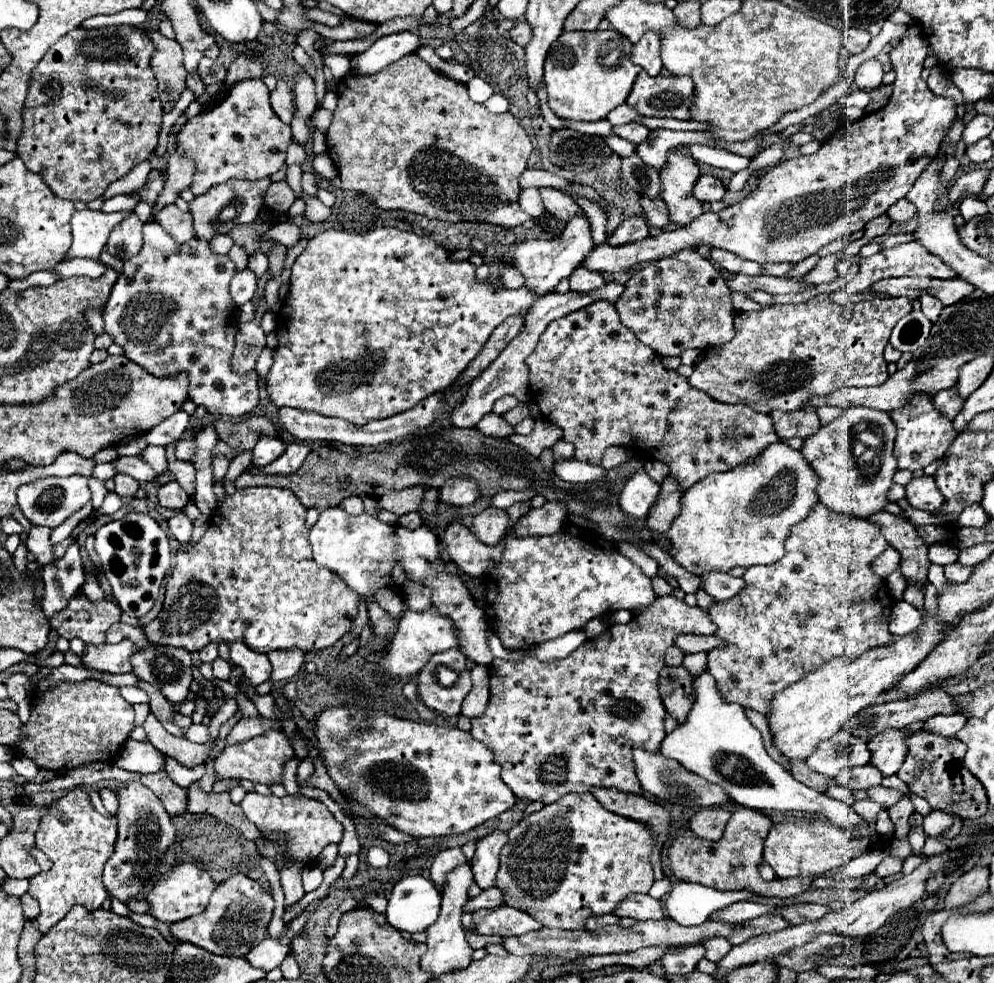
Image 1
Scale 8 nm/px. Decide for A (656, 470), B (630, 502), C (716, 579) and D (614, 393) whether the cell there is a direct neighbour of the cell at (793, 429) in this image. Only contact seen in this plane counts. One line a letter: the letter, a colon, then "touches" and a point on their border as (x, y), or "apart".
A: apart
B: apart
C: apart
D: touches (773, 427)

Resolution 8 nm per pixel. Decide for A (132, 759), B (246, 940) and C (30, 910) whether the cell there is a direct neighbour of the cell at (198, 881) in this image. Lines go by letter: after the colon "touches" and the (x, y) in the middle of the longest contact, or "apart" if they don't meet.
A: apart
B: touches (198, 913)
C: apart

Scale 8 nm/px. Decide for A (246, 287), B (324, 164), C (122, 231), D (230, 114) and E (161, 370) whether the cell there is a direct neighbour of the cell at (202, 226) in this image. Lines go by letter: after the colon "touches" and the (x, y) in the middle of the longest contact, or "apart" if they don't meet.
A: apart
B: apart
C: apart
D: touches (229, 180)
E: touches (201, 240)

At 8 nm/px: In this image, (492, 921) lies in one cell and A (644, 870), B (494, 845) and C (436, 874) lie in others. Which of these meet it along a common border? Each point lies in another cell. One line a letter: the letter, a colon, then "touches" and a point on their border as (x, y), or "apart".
A: touches (525, 913)
B: apart
C: apart

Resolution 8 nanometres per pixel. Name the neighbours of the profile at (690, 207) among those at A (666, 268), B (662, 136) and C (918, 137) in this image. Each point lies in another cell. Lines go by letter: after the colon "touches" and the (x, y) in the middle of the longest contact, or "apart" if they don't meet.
A: apart
B: touches (666, 158)
C: touches (694, 219)

